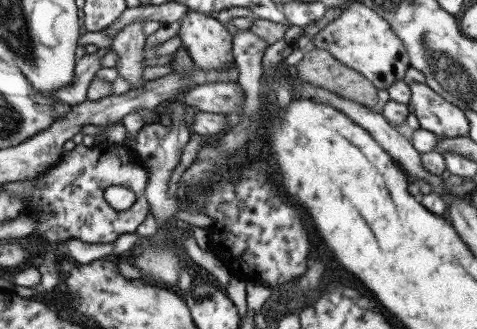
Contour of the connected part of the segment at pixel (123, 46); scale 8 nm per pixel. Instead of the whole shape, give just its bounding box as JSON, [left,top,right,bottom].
[111,22,147,90]

